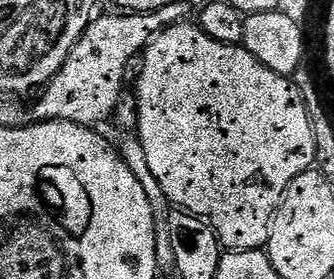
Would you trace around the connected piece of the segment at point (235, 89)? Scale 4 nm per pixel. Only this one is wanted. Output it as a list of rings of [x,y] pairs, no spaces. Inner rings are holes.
[[[180,22],[175,24],[171,28],[166,28],[164,32],[158,33],[155,39],[143,49],[141,53],[141,61],[143,65],[139,68],[139,81],[135,84],[135,93],[133,93],[133,99],[135,101],[135,108],[139,111],[139,122],[137,125],[137,133],[139,132],[139,144],[143,147],[143,160],[147,163],[147,168],[151,171],[153,179],[159,183],[159,188],[168,196],[169,199],[175,203],[176,209],[192,212],[194,216],[202,216],[204,220],[210,224],[212,230],[217,234],[220,244],[228,252],[258,252],[266,249],[269,242],[269,234],[271,233],[271,223],[275,217],[275,212],[279,208],[279,203],[283,201],[283,195],[288,186],[293,182],[293,178],[297,178],[303,172],[312,171],[315,162],[315,139],[313,138],[313,126],[311,125],[311,119],[307,113],[307,106],[303,101],[302,94],[299,92],[298,87],[294,84],[291,78],[277,74],[273,70],[269,70],[269,66],[265,66],[261,62],[257,62],[257,58],[253,58],[253,54],[249,54],[249,50],[238,44],[226,44],[225,42],[217,42],[213,38],[209,38],[209,34],[205,34],[195,22]]]

